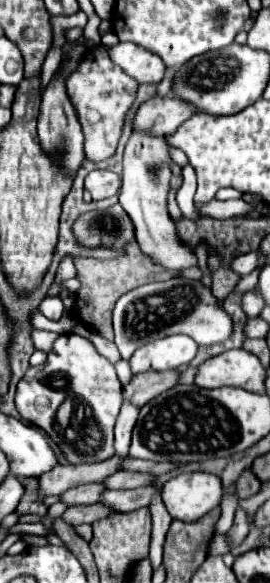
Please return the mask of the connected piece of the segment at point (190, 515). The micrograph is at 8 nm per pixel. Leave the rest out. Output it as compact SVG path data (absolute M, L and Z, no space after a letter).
M189 472L167 480L161 488L161 496L167 512L173 518L193 522L219 506L223 486L215 474Z

